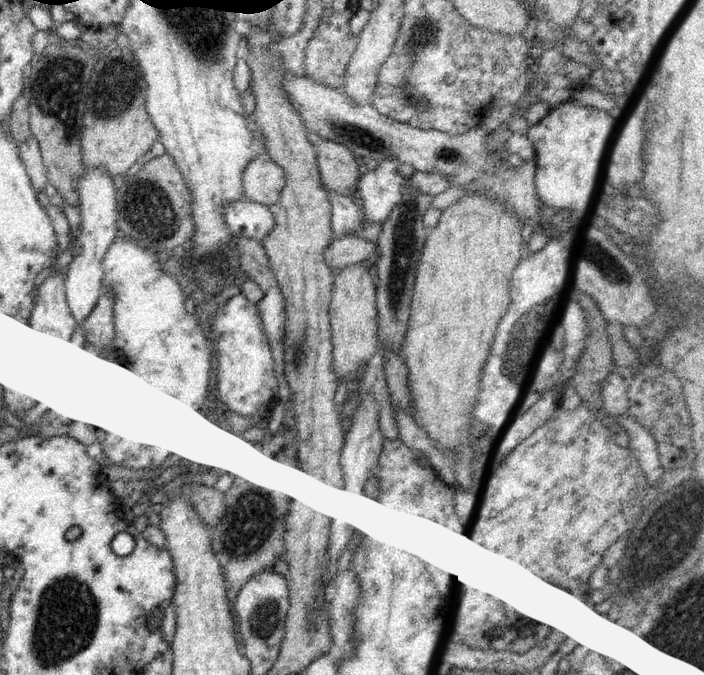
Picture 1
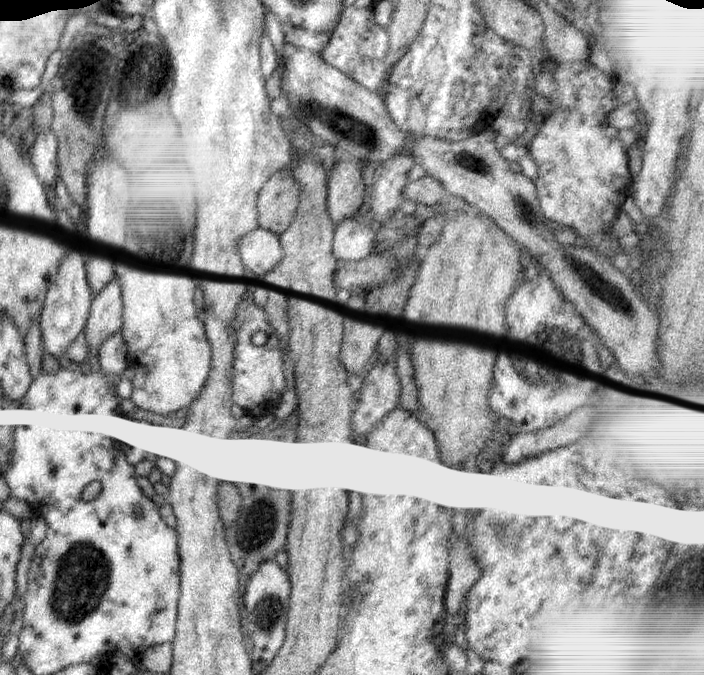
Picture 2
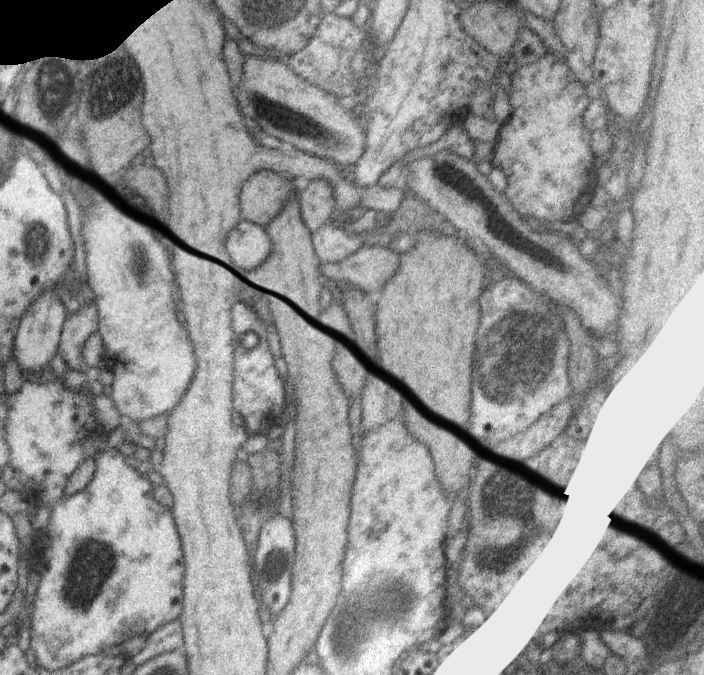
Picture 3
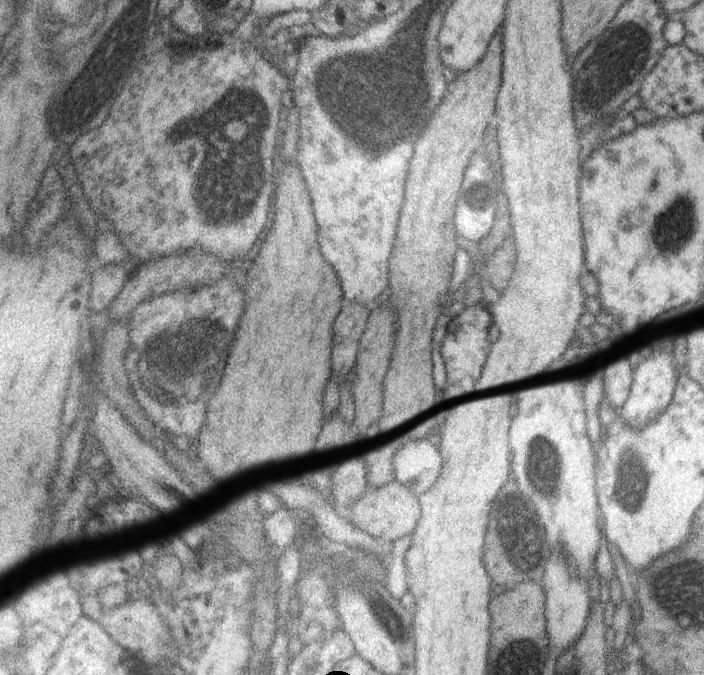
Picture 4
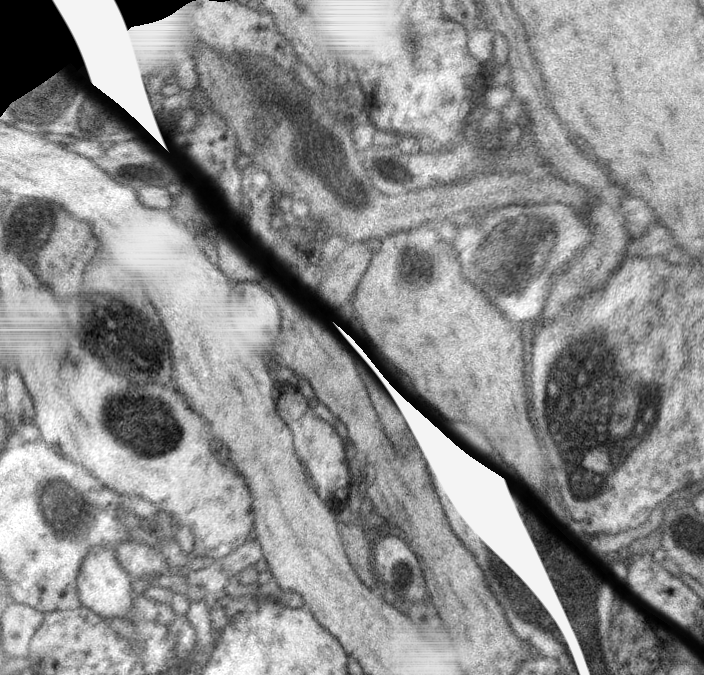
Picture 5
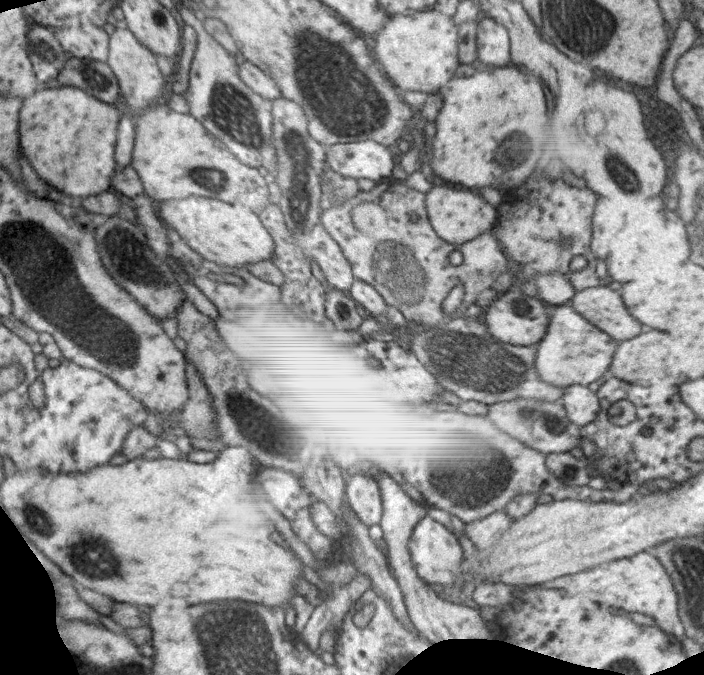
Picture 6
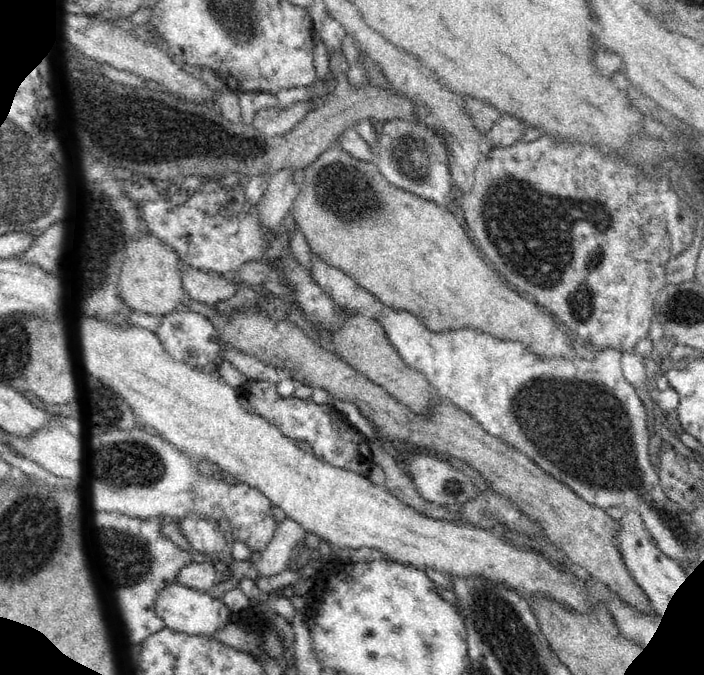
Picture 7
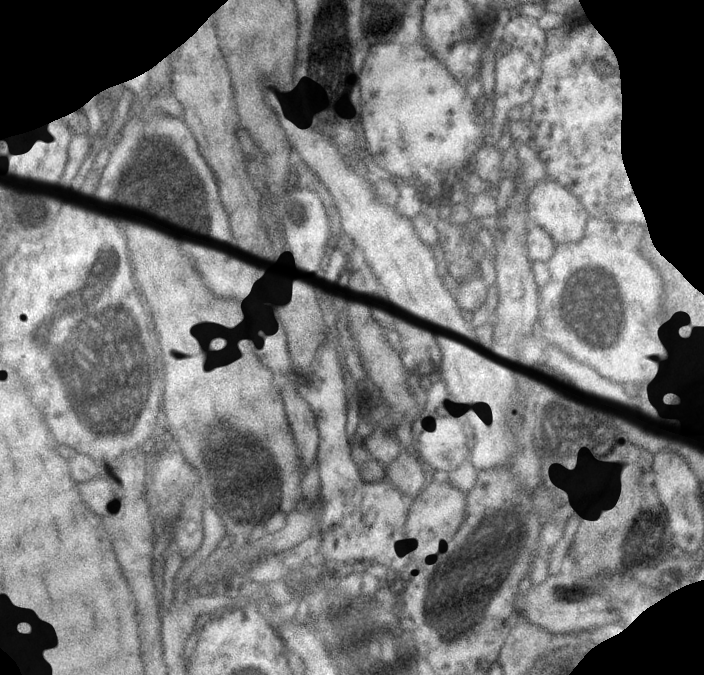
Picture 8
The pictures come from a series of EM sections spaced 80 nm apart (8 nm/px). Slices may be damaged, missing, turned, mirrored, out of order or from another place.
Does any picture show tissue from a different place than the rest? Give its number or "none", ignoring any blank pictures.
6

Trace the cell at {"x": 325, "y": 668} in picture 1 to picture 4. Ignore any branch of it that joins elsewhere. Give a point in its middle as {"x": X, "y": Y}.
{"x": 472, "y": 18}

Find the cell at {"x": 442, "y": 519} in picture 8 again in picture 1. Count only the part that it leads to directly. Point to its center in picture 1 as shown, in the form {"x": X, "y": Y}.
{"x": 264, "y": 178}

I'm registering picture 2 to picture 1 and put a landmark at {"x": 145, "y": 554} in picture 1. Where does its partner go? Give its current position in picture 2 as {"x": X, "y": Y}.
{"x": 159, "y": 530}

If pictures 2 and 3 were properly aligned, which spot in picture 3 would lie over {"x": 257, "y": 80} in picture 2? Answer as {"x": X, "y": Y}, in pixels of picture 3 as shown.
{"x": 226, "y": 95}

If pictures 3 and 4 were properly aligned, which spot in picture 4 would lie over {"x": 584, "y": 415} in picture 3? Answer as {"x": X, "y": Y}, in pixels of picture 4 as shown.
{"x": 117, "y": 271}

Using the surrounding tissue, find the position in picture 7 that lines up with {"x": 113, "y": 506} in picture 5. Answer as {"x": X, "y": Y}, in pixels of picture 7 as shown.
{"x": 147, "y": 534}

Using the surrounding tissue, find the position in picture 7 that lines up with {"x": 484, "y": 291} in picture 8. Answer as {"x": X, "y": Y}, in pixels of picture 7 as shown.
{"x": 235, "y": 516}

